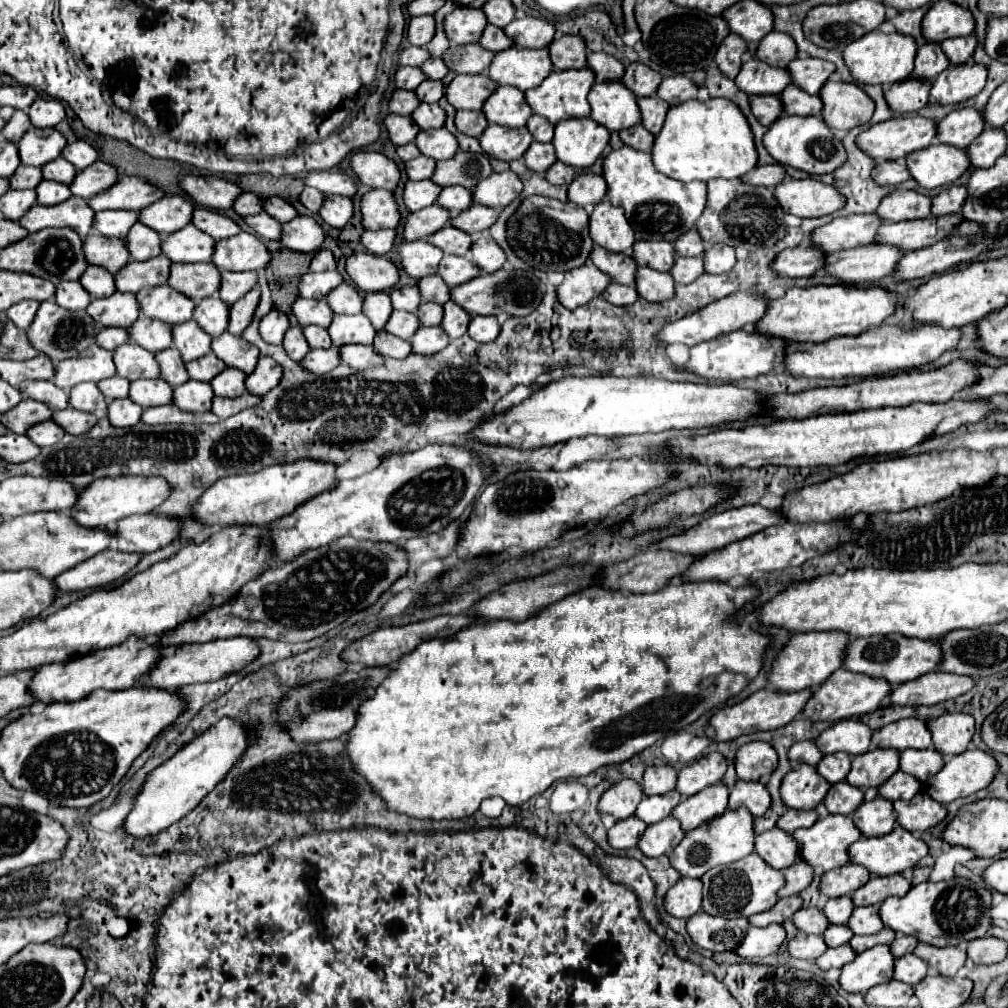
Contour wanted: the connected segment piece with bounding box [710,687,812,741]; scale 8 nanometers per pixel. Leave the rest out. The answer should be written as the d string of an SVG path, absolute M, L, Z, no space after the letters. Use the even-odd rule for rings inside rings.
M770 687L752 693L748 699L736 703L736 705L728 705L728 707L720 709L710 719L710 725L716 729L714 741L732 741L740 735L748 735L748 733L756 733L756 731L780 729L782 725L788 725L802 711L802 705L806 705L806 701L810 699L810 693L812 693L810 689L798 691L798 693L778 693Z

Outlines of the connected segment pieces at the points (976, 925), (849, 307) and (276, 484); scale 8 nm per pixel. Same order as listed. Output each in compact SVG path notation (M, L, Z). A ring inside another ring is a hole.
M954 877L950 881L940 883L920 883L914 885L904 897L890 897L880 907L882 923L896 933L912 935L922 943L934 947L948 947L960 943L968 943L972 939L984 937L990 929L990 907L992 907L992 893L986 887L976 885L970 879Z
M812 285L794 287L784 297L768 301L768 313L756 323L756 329L764 335L774 335L790 341L828 341L838 335L862 333L868 327L882 325L890 315L902 309L902 297L896 291L882 287L860 289L854 285Z
M296 459L292 463L276 463L258 473L230 475L218 479L196 503L196 517L206 525L272 525L276 519L292 513L300 503L338 487L336 463L316 459Z

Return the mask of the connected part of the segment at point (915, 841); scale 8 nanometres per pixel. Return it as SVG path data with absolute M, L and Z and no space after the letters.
M900 825L884 837L862 837L850 845L850 861L882 877L912 869L926 855L928 845Z

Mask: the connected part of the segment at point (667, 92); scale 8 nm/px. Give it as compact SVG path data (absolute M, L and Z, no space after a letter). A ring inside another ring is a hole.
M684 75L664 77L656 95L660 99L668 101L670 105L678 105L678 103L684 103L688 99L696 99L698 85L694 81L690 81L688 77L684 77Z

